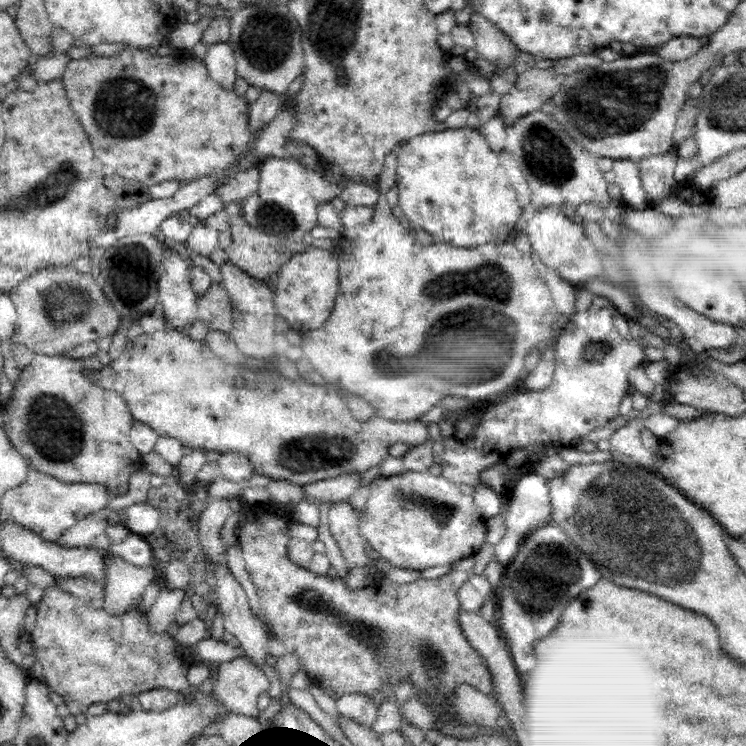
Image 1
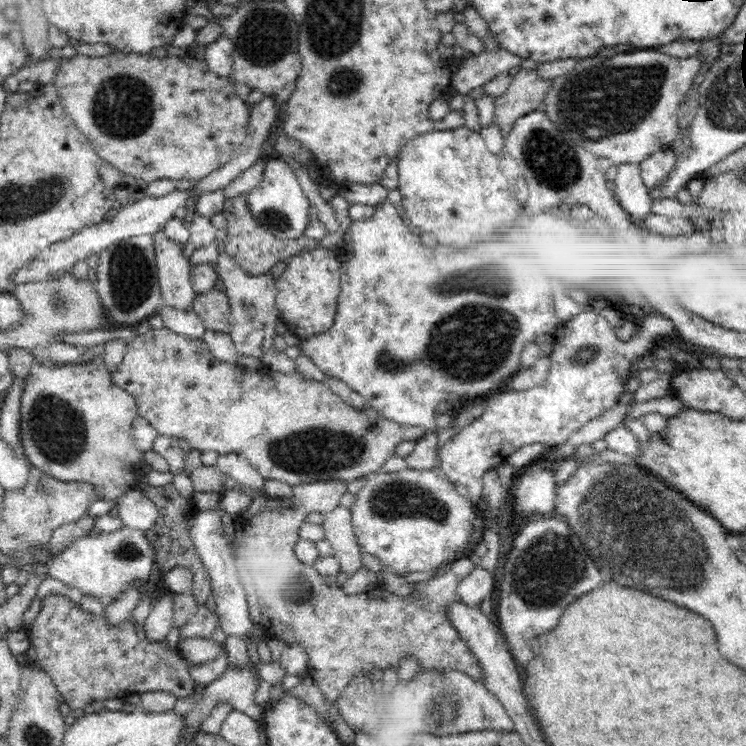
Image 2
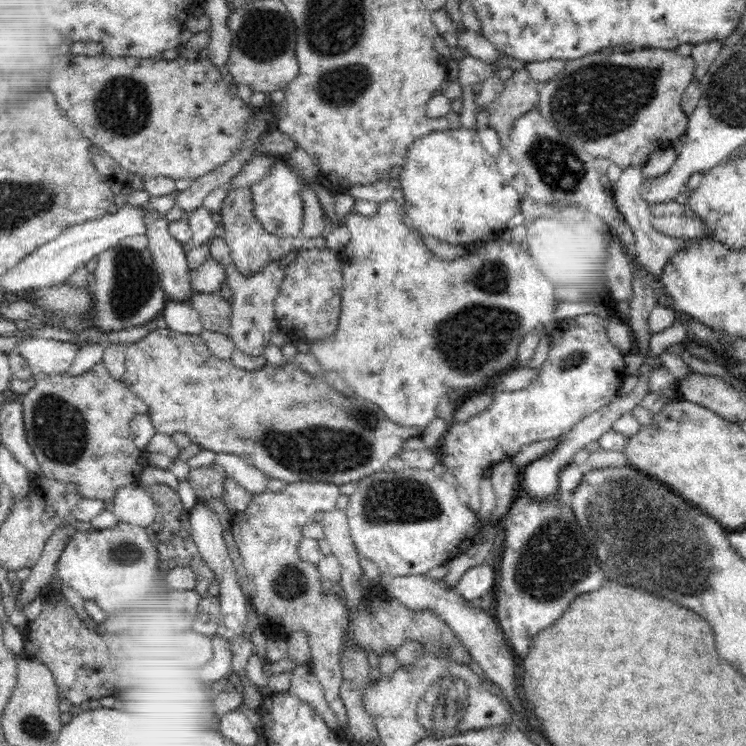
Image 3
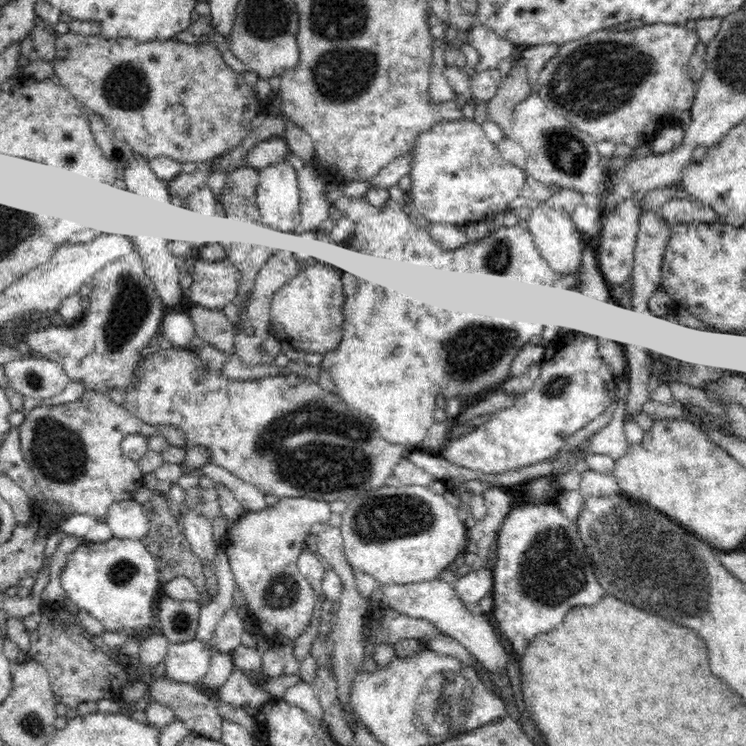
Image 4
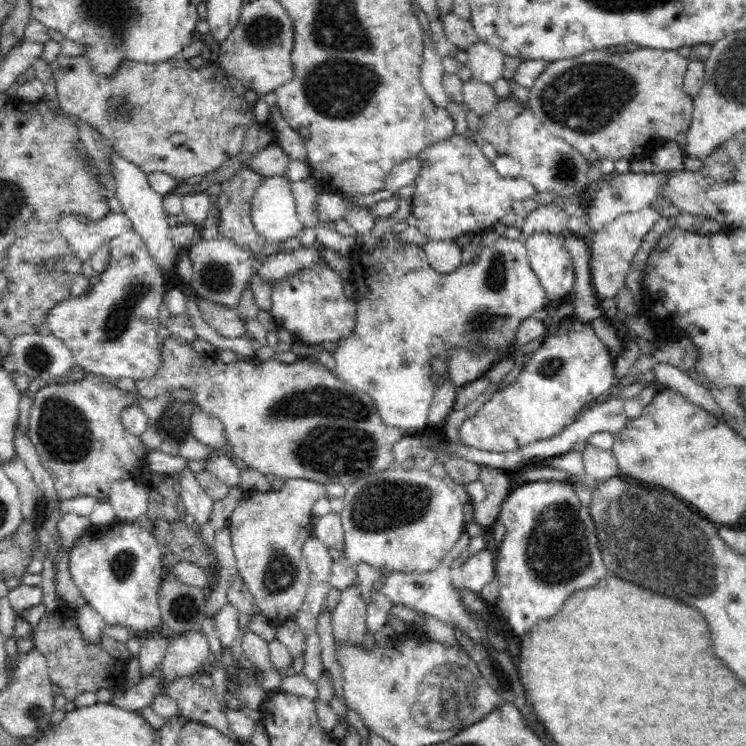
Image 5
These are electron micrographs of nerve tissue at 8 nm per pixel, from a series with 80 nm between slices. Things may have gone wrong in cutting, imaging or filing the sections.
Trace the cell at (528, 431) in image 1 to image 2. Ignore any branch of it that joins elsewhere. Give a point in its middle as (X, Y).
(590, 367)

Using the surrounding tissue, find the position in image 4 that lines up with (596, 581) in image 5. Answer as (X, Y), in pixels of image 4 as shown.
(593, 597)

